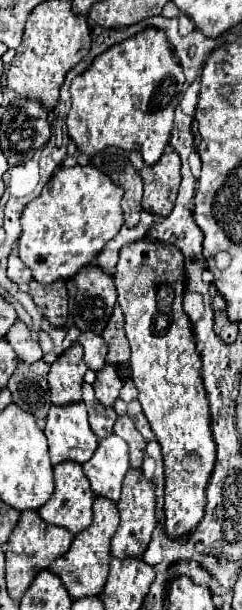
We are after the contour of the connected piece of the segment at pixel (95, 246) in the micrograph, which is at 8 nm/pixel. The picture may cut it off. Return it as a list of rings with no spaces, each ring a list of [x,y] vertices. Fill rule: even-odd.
[[[91,164],[59,168],[49,178],[39,198],[31,200],[21,214],[23,232],[19,238],[19,256],[33,270],[33,278],[41,284],[51,284],[55,280],[69,280],[77,274],[81,266],[89,264],[123,224],[121,196],[123,196],[121,186],[113,184],[109,176],[105,176],[101,170],[93,168]]]

